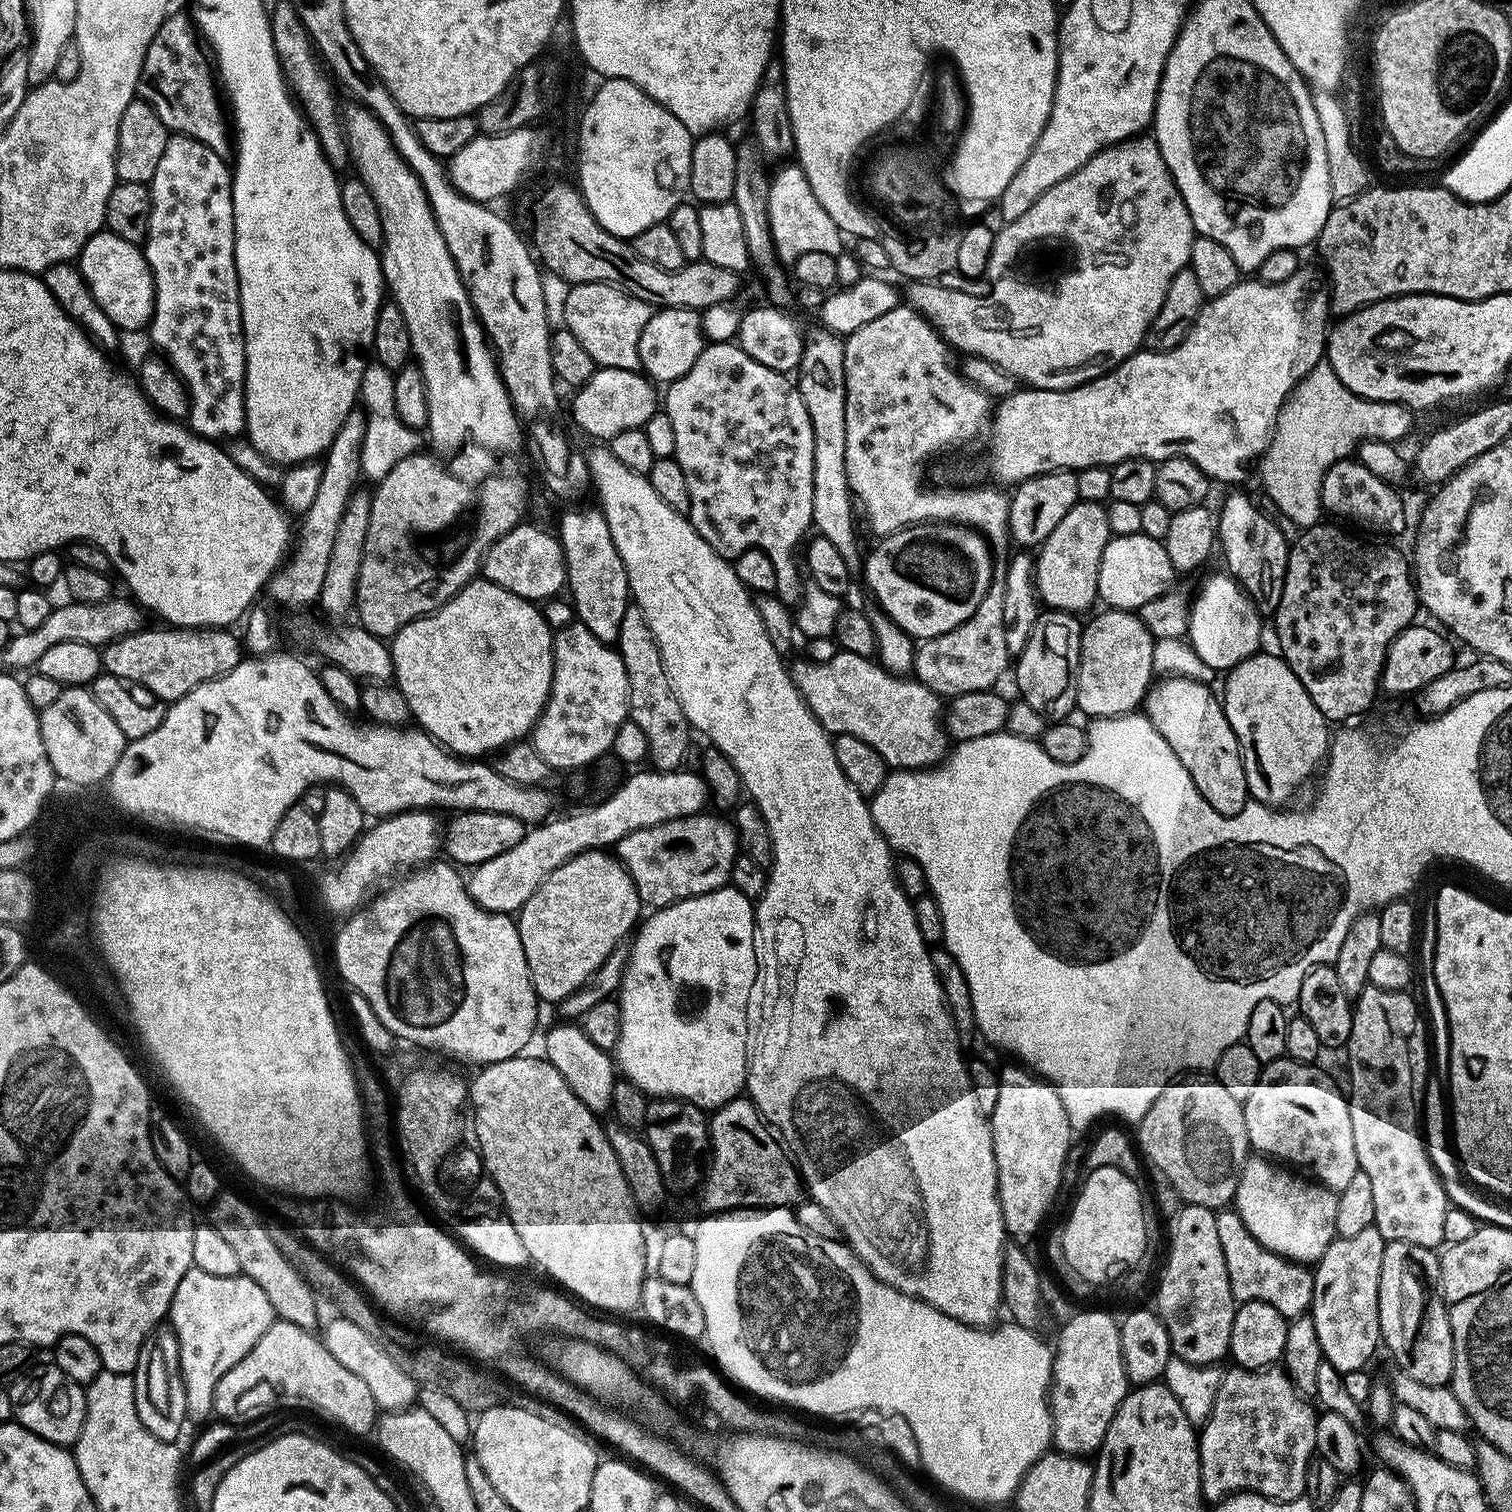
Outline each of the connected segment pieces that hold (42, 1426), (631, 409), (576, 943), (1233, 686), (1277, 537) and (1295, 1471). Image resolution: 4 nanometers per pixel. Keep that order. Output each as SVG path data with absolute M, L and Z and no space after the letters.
M56 1363L39 1364L29 1368L22 1378L7 1385L15 1423L38 1434L38 1438L46 1438L46 1442L75 1445L86 1418L85 1389L78 1382L66 1378Z
M597 367L595 374L575 389L570 420L586 435L593 436L596 442L610 442L622 434L622 430L643 428L644 423L658 411L658 392L656 396L655 390L653 381L639 371Z
M611 851L583 852L558 866L558 870L545 878L540 889L520 907L518 913L522 950L526 954L526 966L537 997L541 1001L559 1002L588 983L608 961L609 954L625 939L624 935L637 927L640 911L640 895L628 869Z
M1261 650L1256 652L1250 658L1246 658L1242 662L1238 662L1238 666L1228 669L1224 680L1224 696L1222 692L1222 703L1224 705L1224 713L1226 714L1226 722L1230 722L1230 730L1234 730L1234 734L1238 738L1238 746L1242 754L1242 762L1246 770L1246 786L1248 787L1248 795L1255 803L1267 804L1269 806L1284 806L1288 799L1311 778L1312 775L1321 771L1322 765L1325 763L1326 757L1330 752L1330 721L1324 717L1322 710L1318 710L1318 706L1314 706L1314 702L1310 698L1310 694L1306 694L1306 686L1302 686L1302 682L1298 682L1298 674L1294 674L1294 670L1290 670L1290 666L1284 657L1275 651L1267 652Z
M1232 490L1224 500L1220 512L1218 508L1218 544L1224 547L1224 560L1228 563L1227 571L1233 580L1244 589L1244 592L1256 603L1256 608L1261 614L1275 613L1278 602L1282 602L1282 586L1286 578L1288 565L1288 549L1290 540L1284 537L1284 532L1247 496L1244 490Z
M1232 1366L1229 1372L1225 1371L1220 1377L1220 1385L1214 1398L1212 1412L1204 1421L1198 1432L1198 1443L1200 1445L1200 1481L1202 1482L1202 1494L1209 1505L1215 1506L1221 1500L1228 1499L1229 1496L1237 1492L1256 1492L1260 1496L1265 1496L1271 1500L1297 1500L1305 1495L1304 1487L1306 1486L1306 1474L1312 1464L1314 1457L1317 1455L1316 1446L1316 1417L1317 1409L1311 1408L1309 1401L1305 1399L1302 1393L1294 1387L1292 1380L1288 1377L1283 1367L1273 1366L1270 1368L1241 1368Z

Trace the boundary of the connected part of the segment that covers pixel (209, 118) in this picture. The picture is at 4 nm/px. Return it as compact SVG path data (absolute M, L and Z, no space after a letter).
M170 14L162 22L158 34L154 34L142 62L136 91L139 99L146 101L154 114L162 118L169 133L189 136L210 146L210 150L224 154L230 148L230 124L214 75L214 64L195 23L184 16Z

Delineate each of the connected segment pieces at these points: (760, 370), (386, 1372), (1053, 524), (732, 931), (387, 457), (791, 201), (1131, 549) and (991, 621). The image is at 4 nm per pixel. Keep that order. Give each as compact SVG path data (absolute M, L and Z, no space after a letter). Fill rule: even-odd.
M712 342L704 347L702 354L698 354L698 362L682 374L672 384L667 385L665 394L662 396L662 411L670 418L670 423L674 426L674 450L675 460L678 466L682 466L682 474L686 474L686 490L690 490L690 510L686 513L692 521L694 530L707 544L712 547L718 555L725 560L735 561L737 556L742 555L751 548L760 548L768 557L770 562L774 562L776 571L776 591L781 602L789 606L796 606L800 603L800 598L804 594L805 581L800 580L800 572L796 569L795 548L801 547L800 539L804 536L807 528L813 527L812 511L814 510L814 430L810 422L810 414L806 414L806 402L802 402L802 394L795 383L792 384L785 373L772 370L767 366L762 366L754 358L743 352L736 342Z
M337 1315L335 1319L322 1331L326 1350L330 1350L339 1364L346 1366L350 1374L355 1374L370 1389L377 1409L381 1413L405 1412L407 1408L413 1407L418 1400L416 1380L410 1378L410 1374L406 1374L406 1370L402 1370L402 1366L398 1366L398 1362L394 1362L394 1358L390 1358L390 1354L386 1354L386 1350L382 1350L382 1346L378 1346L370 1334L366 1334L366 1330L354 1326L354 1322L344 1316Z
M1072 470L1043 472L1041 476L1032 476L1015 485L1010 496L1010 518L1008 535L1013 545L1024 550L1036 550L1050 538L1050 534L1070 514L1070 510L1080 500L1078 478Z
M725 886L701 896L691 896L685 900L679 900L677 904L671 904L665 908L657 908L651 915L652 917L648 921L645 919L639 925L638 931L635 933L636 941L631 941L628 965L620 983L618 993L620 1033L614 1049L614 1063L622 1073L623 1079L634 1082L634 1086L638 1086L649 1097L673 1096L679 1100L689 1100L692 1104L705 1110L721 1108L723 1104L729 1104L731 1100L737 1099L745 1091L748 1079L746 1002L750 1002L750 994L756 981L756 947L754 946L756 909L753 901L746 898L746 894L738 894L738 890Z
M375 362L367 363L360 383L360 400L365 412L366 437L362 448L362 474L372 482L379 482L403 458L421 449L421 433L402 422L394 403L394 374Z
M788 163L780 166L785 166L785 168L780 168L777 172L775 169L770 180L770 194L768 195L768 217L777 257L781 261L791 262L802 254L810 254L810 250L822 250L822 254L839 256L842 251L840 229L836 227L830 214L822 210L818 198L814 198L814 190L810 190L810 182L799 163Z
M1141 532L1129 536L1115 536L1109 540L1106 550L1102 550L1102 566L1098 570L1099 599L1105 600L1108 608L1138 610L1146 602L1165 596L1173 591L1172 584L1178 579L1175 566L1166 558L1166 550L1161 541L1144 536Z
M997 559L992 565L992 581L974 614L954 630L923 641L917 647L916 661L912 667L915 679L935 696L951 698L962 694L986 692L997 687L1000 675L1009 671L1010 657L1006 650L1006 626L1002 609L1006 603L1006 570L1008 560Z

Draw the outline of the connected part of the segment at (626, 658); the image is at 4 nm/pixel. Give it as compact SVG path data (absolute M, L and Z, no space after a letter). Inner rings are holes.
M634 602L629 603L622 618L622 630L618 634L615 647L626 666L630 682L629 717L638 722L638 726L648 739L648 758L651 767L657 772L674 772L681 767L684 755L688 752L688 732L690 725L682 706L670 690L666 670L662 666L662 654L656 645L654 634L646 622L646 614Z

